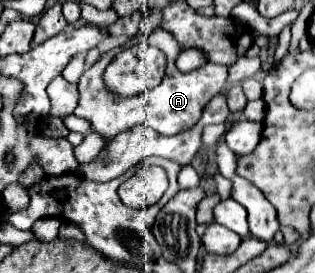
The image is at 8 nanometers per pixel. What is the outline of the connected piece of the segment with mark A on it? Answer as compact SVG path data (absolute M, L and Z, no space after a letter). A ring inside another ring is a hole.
M156 29L154 33L150 33L146 37L146 41L150 45L156 45L158 49L162 49L166 53L168 59L168 67L166 67L166 75L164 81L152 89L146 91L144 95L138 95L136 99L112 99L110 95L104 93L104 85L102 85L102 73L106 69L106 65L116 57L116 53L120 53L122 47L112 49L108 53L104 53L90 69L84 71L84 75L78 81L78 91L80 91L80 101L76 107L76 115L82 119L88 119L92 125L92 131L98 133L102 139L112 139L122 131L128 131L140 123L150 125L154 131L158 131L160 135L176 135L180 131L186 131L190 127L194 127L198 123L198 119L202 117L204 107L210 103L210 99L220 93L228 81L228 67L224 65L214 65L214 63L206 63L204 67L198 67L190 73L180 73L174 65L176 55L180 53L180 45L172 39L172 35L164 29Z

